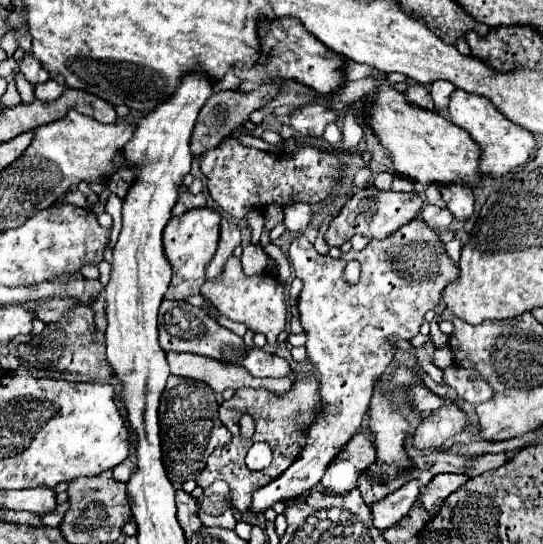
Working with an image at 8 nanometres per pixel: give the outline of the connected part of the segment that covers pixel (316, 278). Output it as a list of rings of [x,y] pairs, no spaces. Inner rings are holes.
[[[417,219],[387,239],[371,239],[363,251],[351,249],[337,261],[329,255],[319,255],[303,235],[297,235],[289,247],[289,259],[295,275],[303,281],[297,309],[307,335],[307,355],[319,371],[325,411],[309,427],[309,441],[287,473],[255,493],[249,509],[253,513],[263,513],[277,501],[295,499],[321,481],[329,463],[359,431],[369,409],[373,381],[385,373],[393,359],[395,347],[387,345],[387,337],[415,337],[425,313],[439,305],[441,291],[459,275],[459,267],[447,257],[437,233]],[[351,259],[361,263],[357,285],[349,285],[343,277],[343,269]]]

